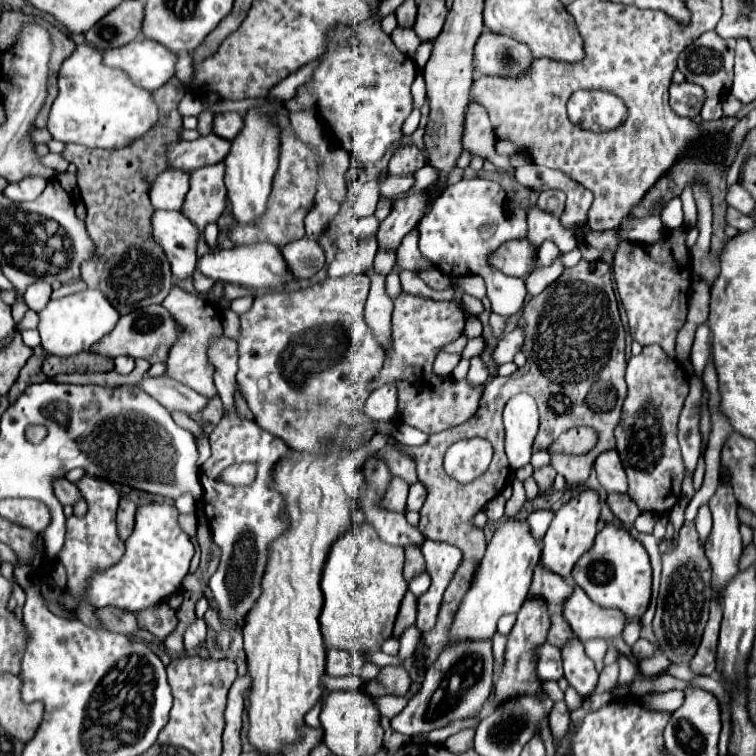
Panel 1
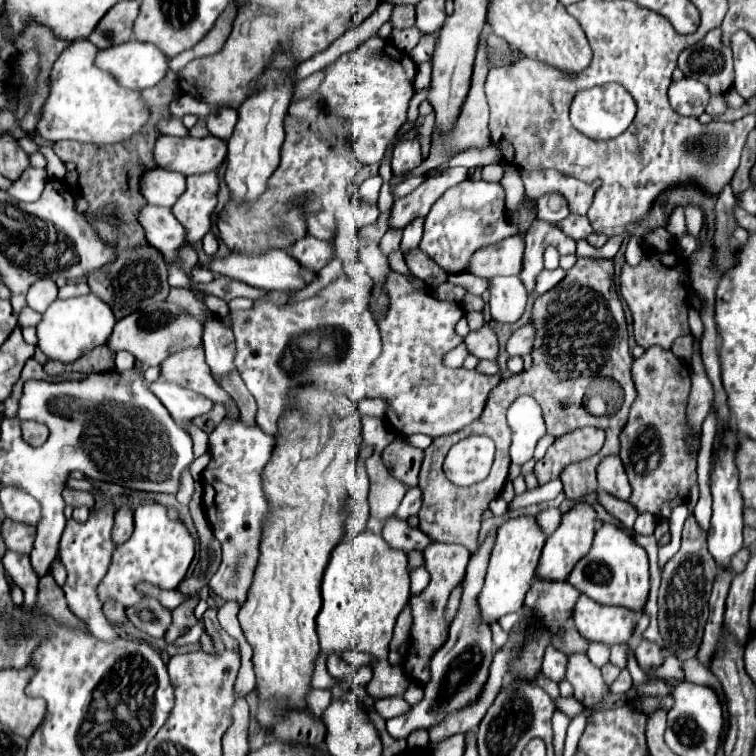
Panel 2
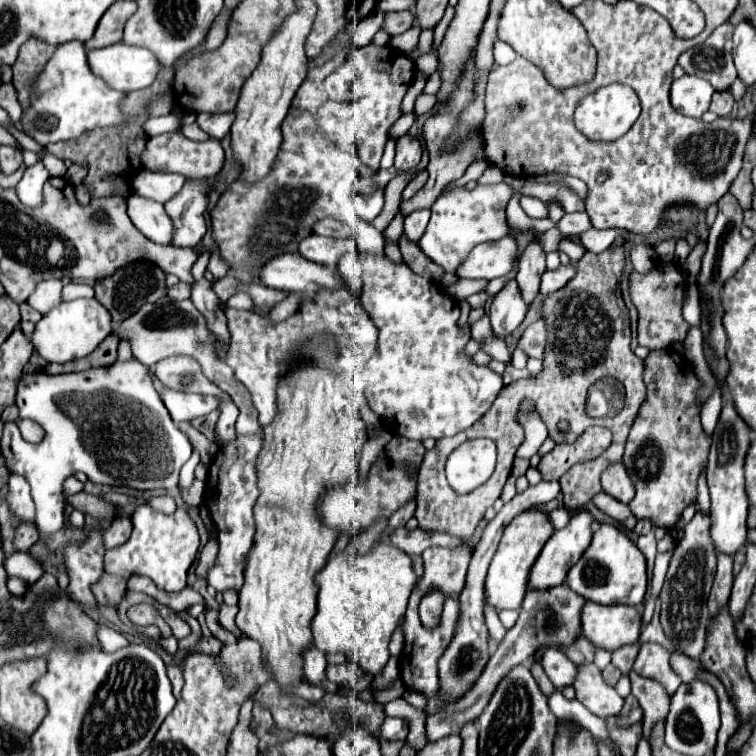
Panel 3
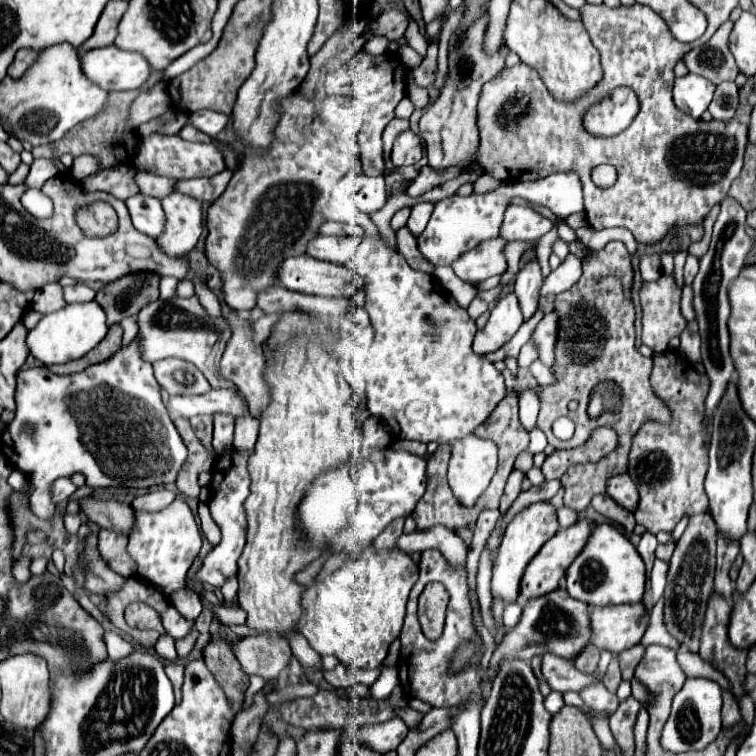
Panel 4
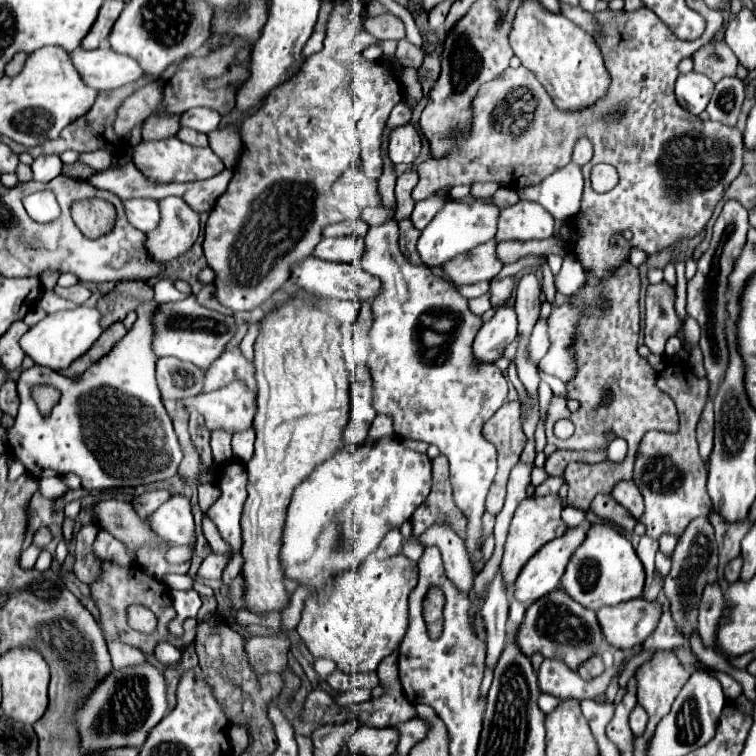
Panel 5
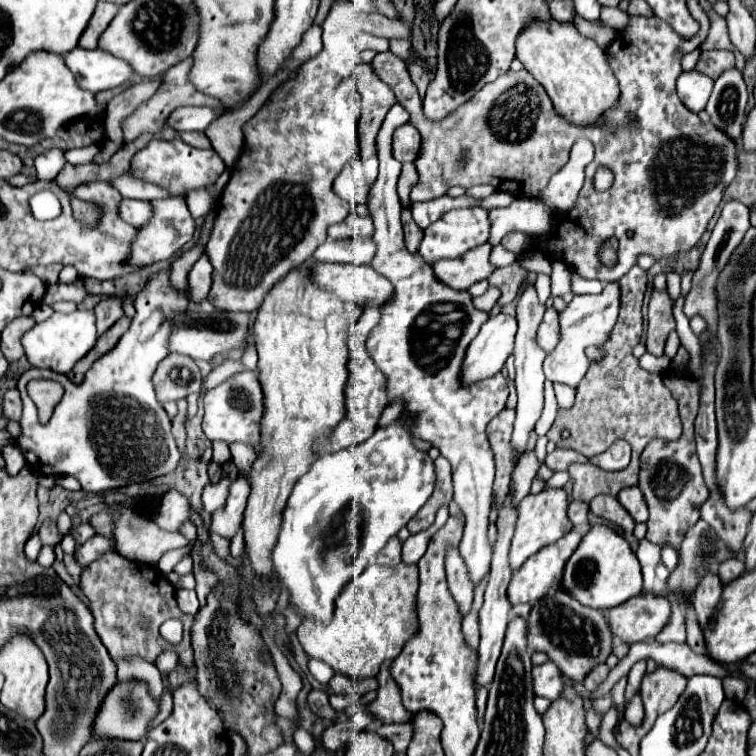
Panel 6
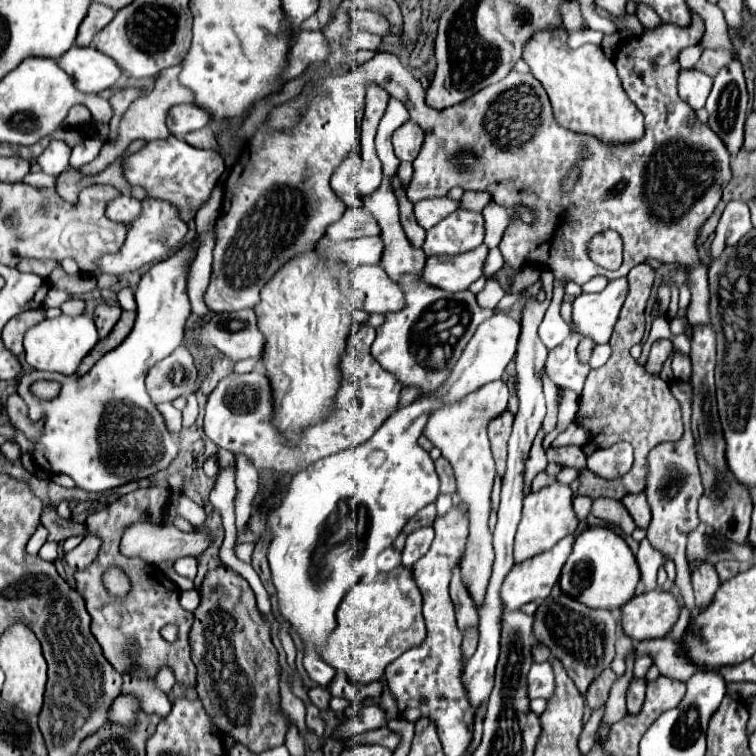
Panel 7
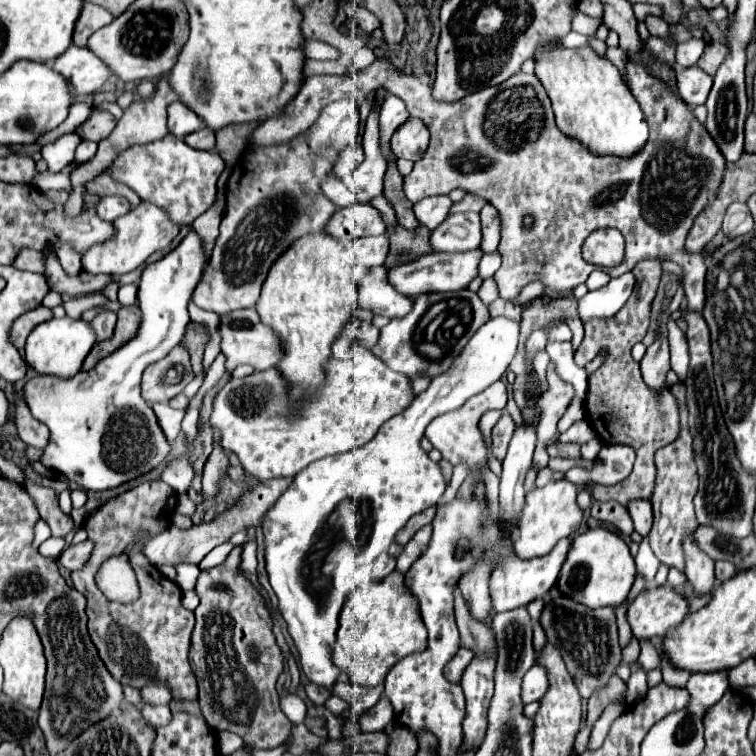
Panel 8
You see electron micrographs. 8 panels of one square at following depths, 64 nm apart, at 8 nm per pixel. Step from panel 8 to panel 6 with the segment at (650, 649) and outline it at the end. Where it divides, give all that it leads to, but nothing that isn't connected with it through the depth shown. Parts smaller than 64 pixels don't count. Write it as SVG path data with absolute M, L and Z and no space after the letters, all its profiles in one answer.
M640 660L640 662L636 662L636 664L632 666L632 670L630 670L630 674L628 674L626 694L624 694L624 708L626 708L626 704L634 698L634 694L640 690L640 680L642 680L644 672L646 672L646 660Z

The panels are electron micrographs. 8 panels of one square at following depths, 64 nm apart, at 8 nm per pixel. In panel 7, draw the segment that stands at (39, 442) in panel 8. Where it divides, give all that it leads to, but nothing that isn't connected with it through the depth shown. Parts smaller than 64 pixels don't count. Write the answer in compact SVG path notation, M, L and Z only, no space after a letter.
M10 394L8 400L6 400L6 412L8 412L8 418L12 422L12 426L20 428L30 440L34 440L38 434L40 434L40 428L42 428L42 422L36 422L32 424L26 416L28 408L24 404L24 400L18 396L18 394Z

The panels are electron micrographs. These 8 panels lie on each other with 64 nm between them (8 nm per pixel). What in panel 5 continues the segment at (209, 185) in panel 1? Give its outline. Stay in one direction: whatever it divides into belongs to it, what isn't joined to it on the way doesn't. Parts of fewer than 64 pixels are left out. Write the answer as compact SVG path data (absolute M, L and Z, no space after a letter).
M168 196L160 200L160 224L156 232L148 234L148 252L156 256L156 260L174 260L180 254L188 252L200 234L200 214L192 210L180 196Z

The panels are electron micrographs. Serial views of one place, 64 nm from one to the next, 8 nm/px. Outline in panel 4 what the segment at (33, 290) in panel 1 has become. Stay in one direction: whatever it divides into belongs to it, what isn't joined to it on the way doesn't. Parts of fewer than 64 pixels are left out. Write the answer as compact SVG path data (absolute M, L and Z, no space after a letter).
M52 282L52 284L38 288L32 298L32 308L40 314L50 314L54 310L60 310L64 304L66 302L62 298L62 286L58 282Z

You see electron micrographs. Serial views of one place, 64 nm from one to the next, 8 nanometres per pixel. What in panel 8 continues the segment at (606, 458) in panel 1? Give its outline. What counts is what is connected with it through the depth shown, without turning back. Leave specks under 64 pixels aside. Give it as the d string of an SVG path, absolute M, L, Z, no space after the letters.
M630 500L626 508L634 520L634 530L646 536L652 528L652 504L648 500Z

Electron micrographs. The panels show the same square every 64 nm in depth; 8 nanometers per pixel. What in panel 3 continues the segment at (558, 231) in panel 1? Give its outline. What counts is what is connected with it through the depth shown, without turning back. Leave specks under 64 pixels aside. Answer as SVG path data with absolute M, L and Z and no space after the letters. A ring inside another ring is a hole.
M562 238L560 244L558 244L558 248L560 251L567 254L569 258L572 258L574 262L580 260L580 256L584 254L584 248L580 248L580 246L578 246L574 240L570 240L570 238ZM532 240L518 262L518 274L516 274L516 282L520 284L522 296L526 300L526 304L530 304L534 300L534 296L538 294L538 280L542 276L542 272L546 270L546 262L544 262L544 248L538 240Z

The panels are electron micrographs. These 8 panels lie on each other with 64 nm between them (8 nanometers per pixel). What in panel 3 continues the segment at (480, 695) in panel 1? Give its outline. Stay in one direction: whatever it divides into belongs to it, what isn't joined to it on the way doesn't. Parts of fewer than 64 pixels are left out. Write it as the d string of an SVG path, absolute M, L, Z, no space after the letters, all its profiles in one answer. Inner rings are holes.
M540 482L538 486L530 486L526 492L516 494L508 504L504 504L504 508L496 514L496 518L486 526L482 540L474 548L474 554L472 554L472 560L470 560L470 566L468 566L466 584L464 584L464 588L460 592L460 616L458 616L458 622L456 622L454 638L452 638L452 642L448 644L448 648L444 650L444 654L438 660L440 690L438 690L436 696L428 698L426 708L424 708L426 716L432 716L432 714L444 710L446 706L454 704L456 700L460 700L478 682L478 678L482 676L482 672L484 672L484 668L486 668L486 664L490 660L490 652L488 652L490 634L488 634L488 628L486 628L486 622L484 622L484 578L486 578L490 560L492 560L492 556L494 556L494 552L498 548L498 542L500 542L500 536L502 536L504 528L508 526L508 522L514 516L522 514L524 510L528 510L532 506L548 504L556 496L558 496L558 482ZM386 718L382 728L380 728L380 736L386 740L404 740L408 734L408 722L404 718Z

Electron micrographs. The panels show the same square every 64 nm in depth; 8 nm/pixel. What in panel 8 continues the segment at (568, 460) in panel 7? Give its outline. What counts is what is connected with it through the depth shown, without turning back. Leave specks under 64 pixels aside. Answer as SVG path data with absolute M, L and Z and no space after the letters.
M550 444L548 446L548 454L552 458L580 458L580 446L578 444Z

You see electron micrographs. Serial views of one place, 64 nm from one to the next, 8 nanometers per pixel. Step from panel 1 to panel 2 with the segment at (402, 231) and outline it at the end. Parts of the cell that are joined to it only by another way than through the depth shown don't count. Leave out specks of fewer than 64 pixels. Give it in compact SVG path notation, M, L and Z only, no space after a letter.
M448 168L442 174L428 178L422 182L412 194L394 200L392 214L388 218L388 228L392 230L404 230L408 224L412 224L416 218L422 218L430 212L432 204L452 186L460 184L468 178L468 168Z

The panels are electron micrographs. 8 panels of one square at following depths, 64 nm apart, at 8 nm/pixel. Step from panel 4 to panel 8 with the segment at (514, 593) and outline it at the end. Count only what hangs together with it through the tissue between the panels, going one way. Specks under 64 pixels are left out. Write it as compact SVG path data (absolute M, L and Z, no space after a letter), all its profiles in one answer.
M568 480L550 482L544 488L536 488L526 494L526 506L522 510L522 518L518 524L518 536L514 542L514 550L518 558L534 558L548 554L558 540L572 536L582 522L582 510L576 504L576 486Z

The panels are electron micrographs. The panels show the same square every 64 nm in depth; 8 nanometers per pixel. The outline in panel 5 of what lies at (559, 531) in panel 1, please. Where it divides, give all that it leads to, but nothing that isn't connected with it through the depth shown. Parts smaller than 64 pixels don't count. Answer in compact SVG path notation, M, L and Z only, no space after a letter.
M576 526L576 528L568 528L564 532L564 536L550 540L548 544L544 544L544 548L540 548L540 552L536 552L536 556L532 556L532 560L528 560L528 564L524 566L524 572L520 572L518 580L516 580L516 598L524 604L532 604L538 598L550 594L552 590L556 590L560 586L560 578L566 570L566 564L570 560L570 556L576 552L576 548L584 542L586 538L586 528L584 526Z

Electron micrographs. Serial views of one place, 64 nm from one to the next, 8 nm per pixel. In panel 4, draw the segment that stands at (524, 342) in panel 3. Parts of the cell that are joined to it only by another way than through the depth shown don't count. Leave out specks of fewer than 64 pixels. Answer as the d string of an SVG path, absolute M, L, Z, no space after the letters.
M550 312L550 314L546 314L546 316L536 324L536 328L532 330L532 336L530 336L530 342L534 342L534 346L536 346L536 350L538 350L538 358L540 358L548 368L552 368L552 364L554 364L556 330L558 330L556 314Z

